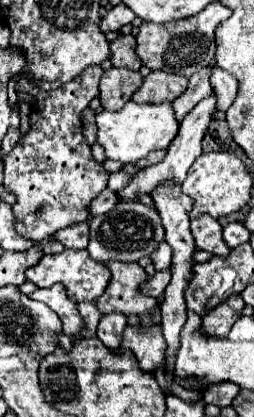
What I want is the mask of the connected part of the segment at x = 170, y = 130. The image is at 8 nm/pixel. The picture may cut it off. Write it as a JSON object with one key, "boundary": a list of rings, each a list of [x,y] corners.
{"boundary":[[[127,102],[117,112],[103,110],[101,114],[97,114],[97,128],[99,128],[97,142],[105,148],[107,158],[119,160],[123,164],[131,164],[137,162],[139,158],[145,158],[153,150],[169,148],[171,140],[177,136],[179,122],[175,120],[175,112],[169,102],[161,102],[161,104]]]}

